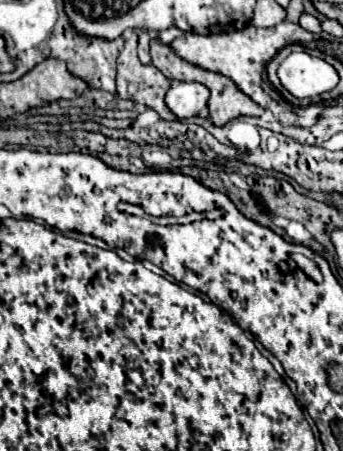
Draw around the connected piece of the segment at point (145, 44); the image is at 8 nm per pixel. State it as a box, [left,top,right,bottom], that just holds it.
[138,30,151,65]

